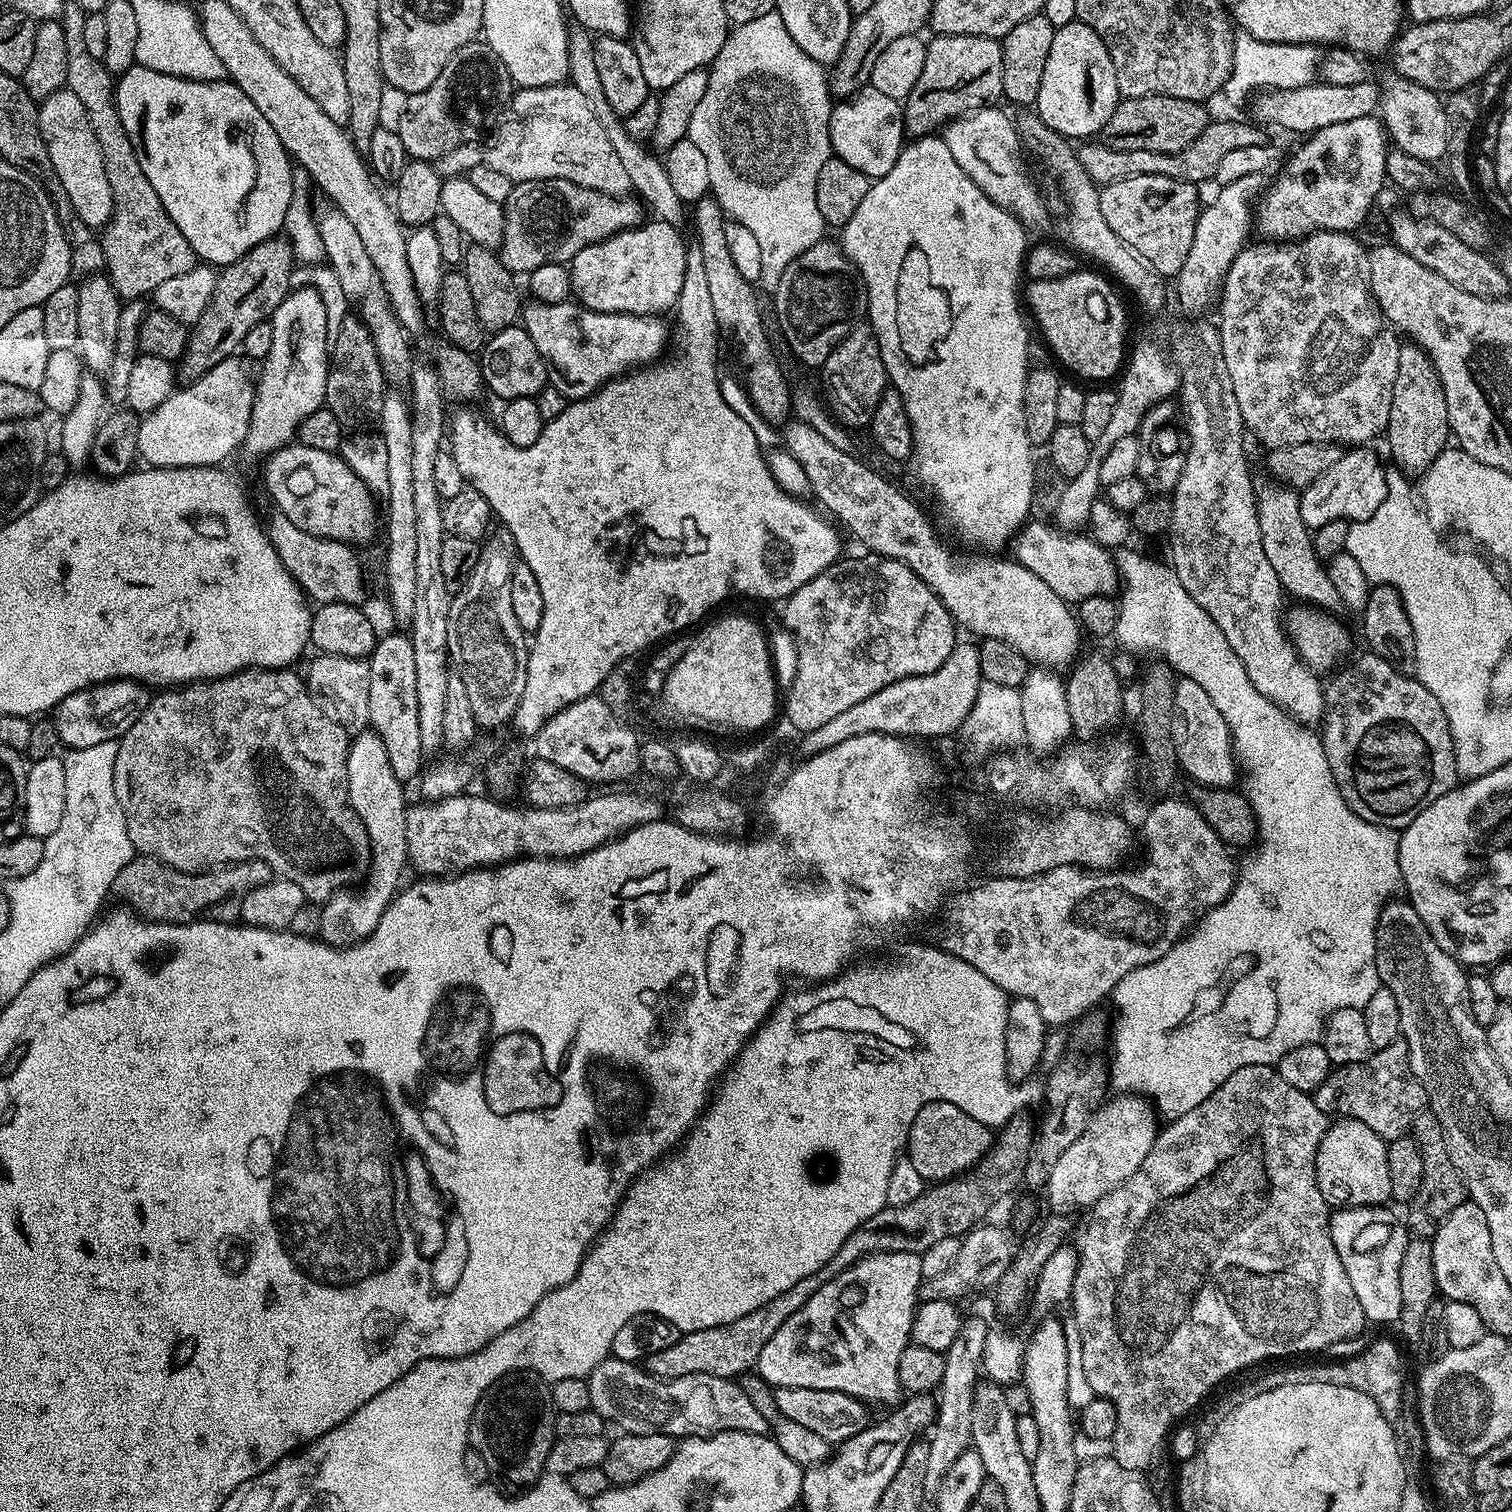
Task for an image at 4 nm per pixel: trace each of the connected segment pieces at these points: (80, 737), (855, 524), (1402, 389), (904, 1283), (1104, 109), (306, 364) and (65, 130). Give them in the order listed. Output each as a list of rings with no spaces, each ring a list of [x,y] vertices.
[[[108,680],[86,690],[78,690],[57,704],[54,719],[58,738],[65,749],[98,746],[98,742],[119,741],[121,736],[142,718],[150,692],[138,680]]]
[[[793,419],[783,425],[783,447],[787,448],[810,478],[811,495],[820,499],[819,507],[825,513],[831,514],[841,525],[845,524],[862,543],[869,553],[885,556],[891,560],[902,562],[934,590],[934,594],[946,606],[953,620],[961,629],[973,632],[976,638],[998,638],[1002,642],[1010,642],[1018,654],[1022,654],[1029,662],[1053,670],[1071,669],[1081,655],[1080,634],[1082,625],[1077,619],[1077,613],[1063,598],[1050,590],[1038,575],[1019,564],[1015,559],[995,560],[992,554],[976,554],[963,560],[952,553],[952,548],[936,533],[934,525],[928,521],[928,516],[894,484],[891,484],[880,472],[875,472],[868,464],[859,460],[859,455],[838,450],[831,442],[826,442],[817,430],[812,430],[805,422]]]
[[[1401,343],[1398,354],[1398,378],[1394,378],[1394,398],[1386,429],[1388,448],[1397,469],[1408,474],[1425,472],[1450,444],[1446,394],[1434,370],[1434,362],[1416,344]]]
[[[873,1252],[854,1264],[848,1266],[844,1273],[840,1273],[833,1281],[826,1283],[820,1290],[813,1294],[808,1302],[796,1313],[786,1318],[775,1331],[774,1336],[763,1346],[761,1356],[757,1358],[755,1371],[759,1379],[773,1389],[801,1388],[802,1390],[834,1390],[847,1396],[853,1396],[856,1400],[862,1400],[869,1405],[901,1403],[902,1389],[900,1387],[900,1375],[898,1374],[898,1358],[902,1358],[902,1350],[910,1347],[910,1332],[912,1318],[918,1307],[918,1289],[922,1283],[920,1275],[920,1256],[914,1252]]]
[[[1079,22],[1057,28],[1034,105],[1044,125],[1065,138],[1095,137],[1095,132],[1103,133],[1121,99],[1114,62],[1110,62],[1110,54],[1098,33],[1089,24]]]
[[[297,287],[289,291],[287,298],[273,310],[270,323],[274,330],[274,343],[270,354],[263,361],[264,373],[259,373],[256,386],[256,401],[252,411],[252,421],[248,427],[246,449],[252,456],[267,457],[277,448],[287,448],[297,439],[300,423],[314,410],[325,407],[327,374],[330,363],[330,339],[327,332],[326,309],[322,298],[312,288]]]
[[[65,86],[45,100],[39,101],[40,129],[66,198],[70,198],[72,211],[84,225],[93,230],[103,229],[112,216],[112,191],[110,178],[106,178],[106,162],[102,162],[102,146],[94,138],[90,118],[86,118],[86,106],[82,106],[78,94]]]

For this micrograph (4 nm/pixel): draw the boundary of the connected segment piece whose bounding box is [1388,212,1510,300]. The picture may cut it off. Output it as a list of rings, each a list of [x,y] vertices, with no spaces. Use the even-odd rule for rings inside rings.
[[[1396,212],[1388,220],[1388,228],[1392,231],[1391,243],[1410,254],[1414,262],[1422,262],[1422,266],[1430,266],[1442,274],[1446,282],[1454,282],[1458,290],[1466,290],[1466,294],[1474,294],[1483,300],[1502,300],[1509,295],[1510,281],[1502,274],[1499,263],[1484,256],[1486,254],[1481,249],[1462,242],[1462,238],[1446,230],[1446,226],[1416,214]]]

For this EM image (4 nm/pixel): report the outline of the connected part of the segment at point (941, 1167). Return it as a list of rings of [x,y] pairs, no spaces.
[[[935,1100],[918,1110],[918,1118],[914,1118],[910,1126],[906,1159],[914,1162],[914,1170],[918,1170],[925,1182],[948,1181],[967,1173],[977,1161],[988,1155],[993,1143],[993,1129],[970,1118],[970,1114],[954,1106],[954,1102]]]

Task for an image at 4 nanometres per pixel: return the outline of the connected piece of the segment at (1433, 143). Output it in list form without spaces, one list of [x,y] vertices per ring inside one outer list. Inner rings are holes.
[[[1392,78],[1388,85],[1383,85],[1378,112],[1391,143],[1399,151],[1425,162],[1443,161],[1447,157],[1446,110],[1444,100],[1437,93],[1412,80]]]

